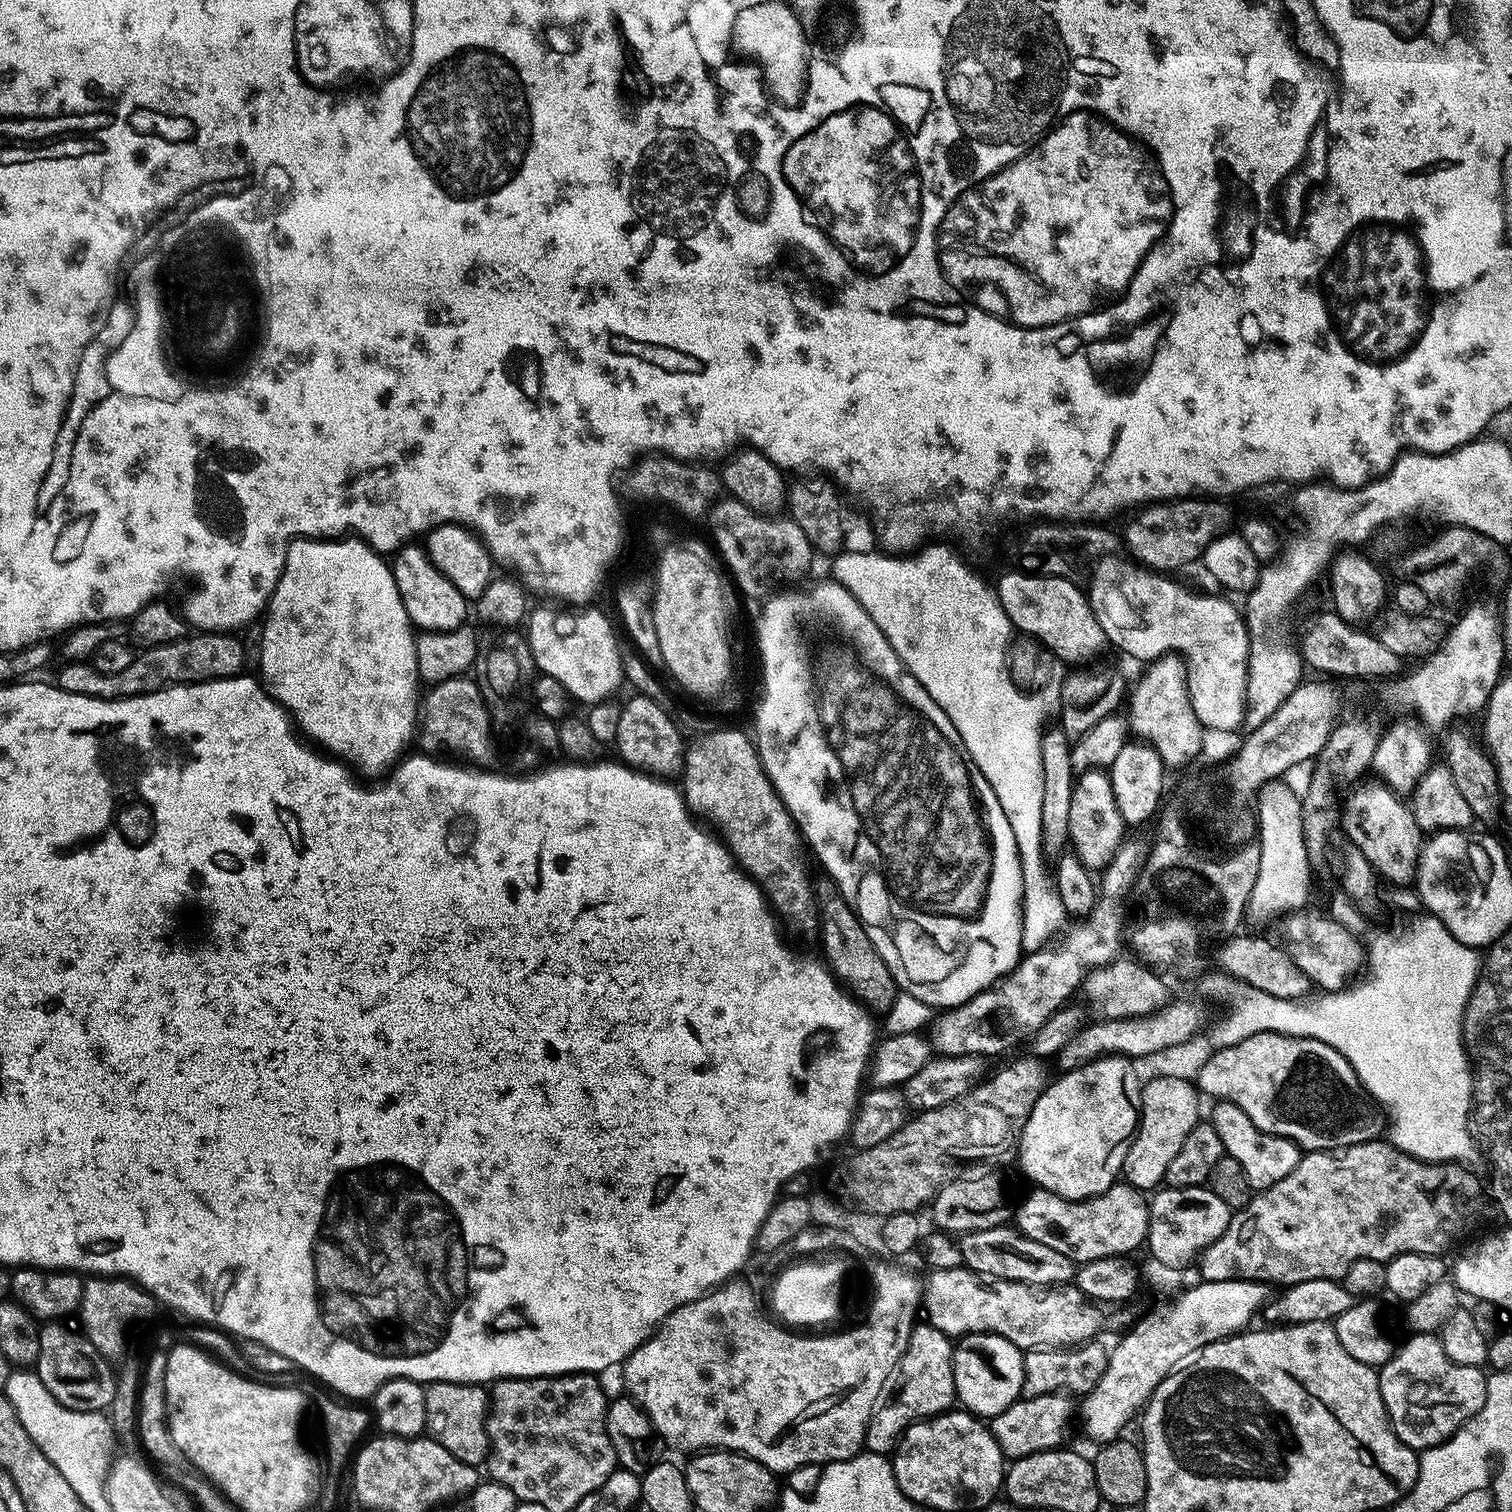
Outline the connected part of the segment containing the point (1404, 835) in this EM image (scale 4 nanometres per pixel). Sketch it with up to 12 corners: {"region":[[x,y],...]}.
{"region":[[1379,782],[1347,793],[1339,827],[1381,881],[1411,885],[1422,831]]}

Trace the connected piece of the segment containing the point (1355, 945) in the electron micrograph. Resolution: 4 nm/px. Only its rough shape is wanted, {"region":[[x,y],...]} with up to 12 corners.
{"region":[[1296,910],[1286,947],[1325,993],[1366,964],[1361,937],[1328,914]]}

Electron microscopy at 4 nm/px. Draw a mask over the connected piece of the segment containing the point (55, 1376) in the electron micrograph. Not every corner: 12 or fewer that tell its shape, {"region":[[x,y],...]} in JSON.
{"region":[[64,1322],[40,1328],[36,1376],[70,1410],[116,1400],[113,1365]]}

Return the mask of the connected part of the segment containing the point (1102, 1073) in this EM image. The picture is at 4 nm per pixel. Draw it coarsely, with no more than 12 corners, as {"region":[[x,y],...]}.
{"region":[[1121,1054],[1067,1069],[1018,1141],[1033,1185],[1117,1183],[1142,1080]]}

